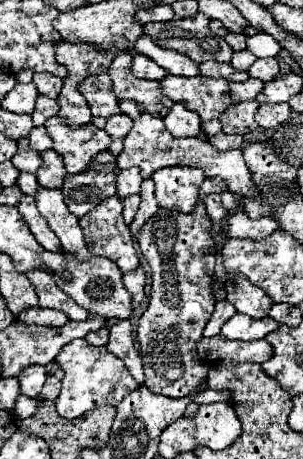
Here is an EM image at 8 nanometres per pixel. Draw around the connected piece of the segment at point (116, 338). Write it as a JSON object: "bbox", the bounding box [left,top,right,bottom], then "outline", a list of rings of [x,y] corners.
{"bbox":[107,321,143,383],"outline":[[[121,321],[117,325],[113,325],[109,329],[109,343],[107,349],[117,355],[119,359],[123,359],[123,363],[127,365],[129,373],[135,377],[137,383],[143,383],[143,367],[141,367],[141,355],[135,349],[133,343],[133,335],[131,335],[131,323],[129,321]]]}

